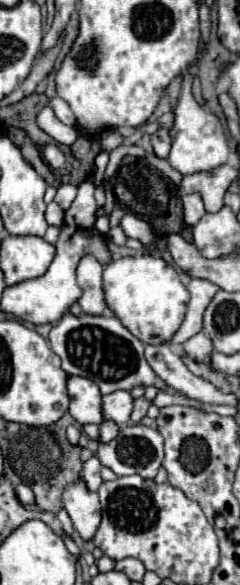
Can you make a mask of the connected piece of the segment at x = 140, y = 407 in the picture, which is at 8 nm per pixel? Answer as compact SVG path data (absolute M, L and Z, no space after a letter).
M144 396L134 402L134 412L132 412L132 422L134 422L134 424L138 424L138 422L146 416L146 410L148 410L150 404L152 404L152 400L146 400Z

